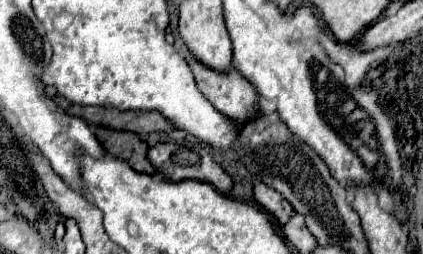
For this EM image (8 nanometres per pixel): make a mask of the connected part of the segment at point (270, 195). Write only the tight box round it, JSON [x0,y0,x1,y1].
[254,182,294,224]

